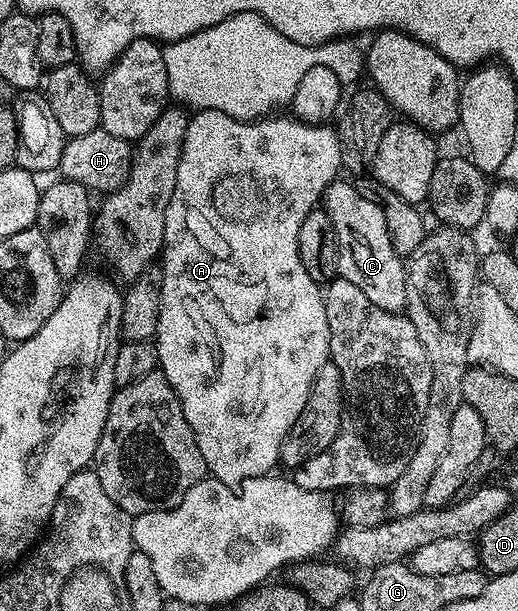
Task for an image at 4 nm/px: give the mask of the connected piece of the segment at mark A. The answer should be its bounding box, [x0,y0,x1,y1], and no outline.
[154,127,341,486]

